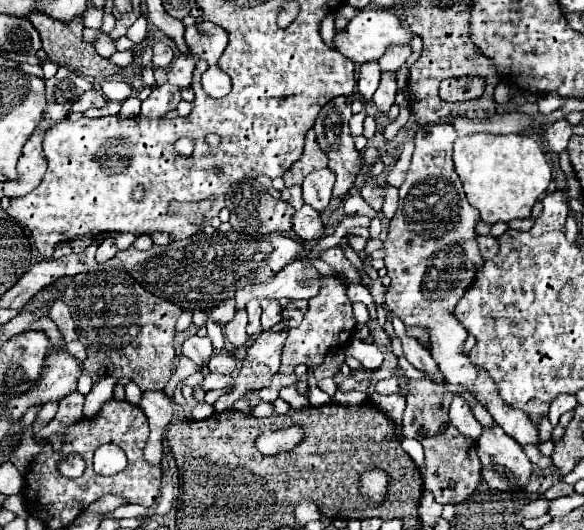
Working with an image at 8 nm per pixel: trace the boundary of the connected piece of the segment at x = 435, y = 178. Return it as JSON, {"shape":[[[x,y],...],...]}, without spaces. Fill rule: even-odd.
{"shape":[[[438,123],[438,125],[424,125],[418,129],[416,137],[414,137],[414,155],[412,155],[412,165],[406,173],[406,181],[400,187],[400,203],[398,203],[398,211],[394,215],[394,219],[388,225],[388,237],[382,243],[384,249],[384,265],[388,271],[390,287],[386,289],[386,307],[400,317],[406,325],[420,325],[430,329],[430,339],[432,339],[432,357],[438,363],[442,375],[446,375],[446,381],[452,385],[464,385],[466,389],[470,389],[478,403],[482,407],[486,407],[486,411],[492,415],[492,419],[496,421],[496,425],[500,425],[504,429],[506,435],[510,435],[512,439],[516,439],[520,445],[538,445],[540,437],[538,437],[538,427],[530,421],[530,417],[524,411],[518,411],[514,407],[510,407],[508,403],[504,403],[498,397],[498,387],[494,385],[494,381],[490,379],[490,375],[478,367],[474,367],[468,359],[468,355],[462,351],[462,345],[466,341],[468,331],[462,327],[462,323],[454,317],[454,307],[458,303],[458,299],[464,295],[464,291],[470,287],[470,283],[474,281],[476,271],[482,267],[484,259],[478,251],[476,245],[476,223],[478,223],[478,211],[466,201],[466,195],[462,191],[462,183],[454,171],[454,163],[452,163],[452,145],[456,141],[456,129],[450,123]]]}

